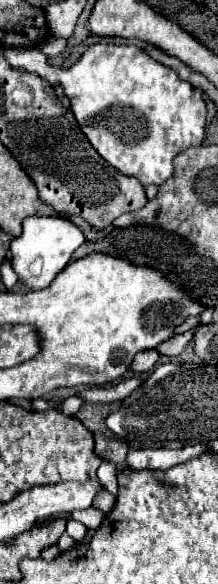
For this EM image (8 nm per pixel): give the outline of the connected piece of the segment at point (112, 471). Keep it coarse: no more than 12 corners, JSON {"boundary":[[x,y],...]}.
{"boundary":[[103,460],[96,475],[108,492],[116,496],[115,464]]}

